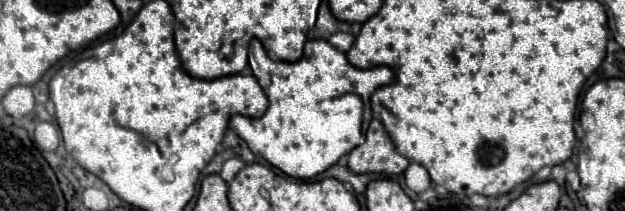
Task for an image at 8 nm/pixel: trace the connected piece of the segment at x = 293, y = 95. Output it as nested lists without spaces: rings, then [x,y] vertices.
[[[252,39],[249,45],[248,64],[252,74],[260,87],[264,89],[270,107],[266,113],[258,119],[250,119],[244,115],[234,115],[230,119],[230,127],[242,137],[248,147],[256,157],[264,158],[268,164],[279,169],[285,175],[290,175],[294,179],[309,180],[320,173],[324,173],[328,167],[336,165],[340,157],[348,155],[356,145],[364,143],[362,135],[362,103],[352,103],[352,109],[340,109],[340,103],[336,99],[344,97],[344,93],[356,93],[362,99],[370,99],[372,93],[382,87],[390,85],[396,81],[396,73],[390,67],[374,67],[374,69],[356,69],[354,65],[348,63],[346,55],[332,47],[328,41],[322,39],[310,39],[304,47],[304,57],[296,63],[286,63],[286,61],[276,61],[270,59],[258,39]]]

